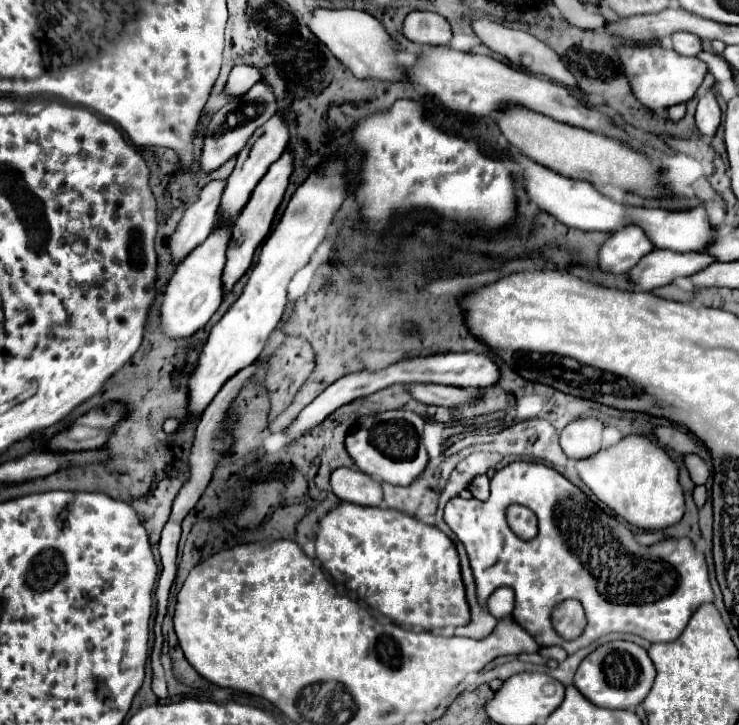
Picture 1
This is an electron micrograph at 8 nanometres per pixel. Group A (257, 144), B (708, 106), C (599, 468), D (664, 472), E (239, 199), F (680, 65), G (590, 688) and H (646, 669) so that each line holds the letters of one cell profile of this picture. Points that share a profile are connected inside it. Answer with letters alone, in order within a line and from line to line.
A E
B
C D
F
G H

